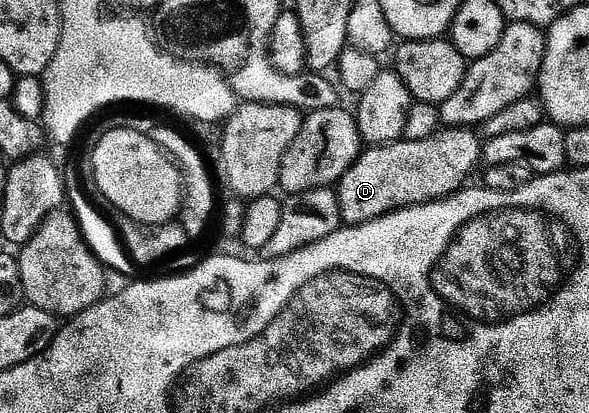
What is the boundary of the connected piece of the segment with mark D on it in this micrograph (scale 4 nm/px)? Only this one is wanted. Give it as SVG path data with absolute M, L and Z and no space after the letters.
M451 126L448 132L435 134L427 140L408 140L393 144L371 146L360 155L359 161L339 179L337 191L339 205L343 215L343 224L354 226L368 224L379 216L387 216L390 212L398 212L400 208L416 208L418 204L432 204L434 200L446 200L454 196L468 183L471 171L481 164L481 140L474 136L467 126Z

